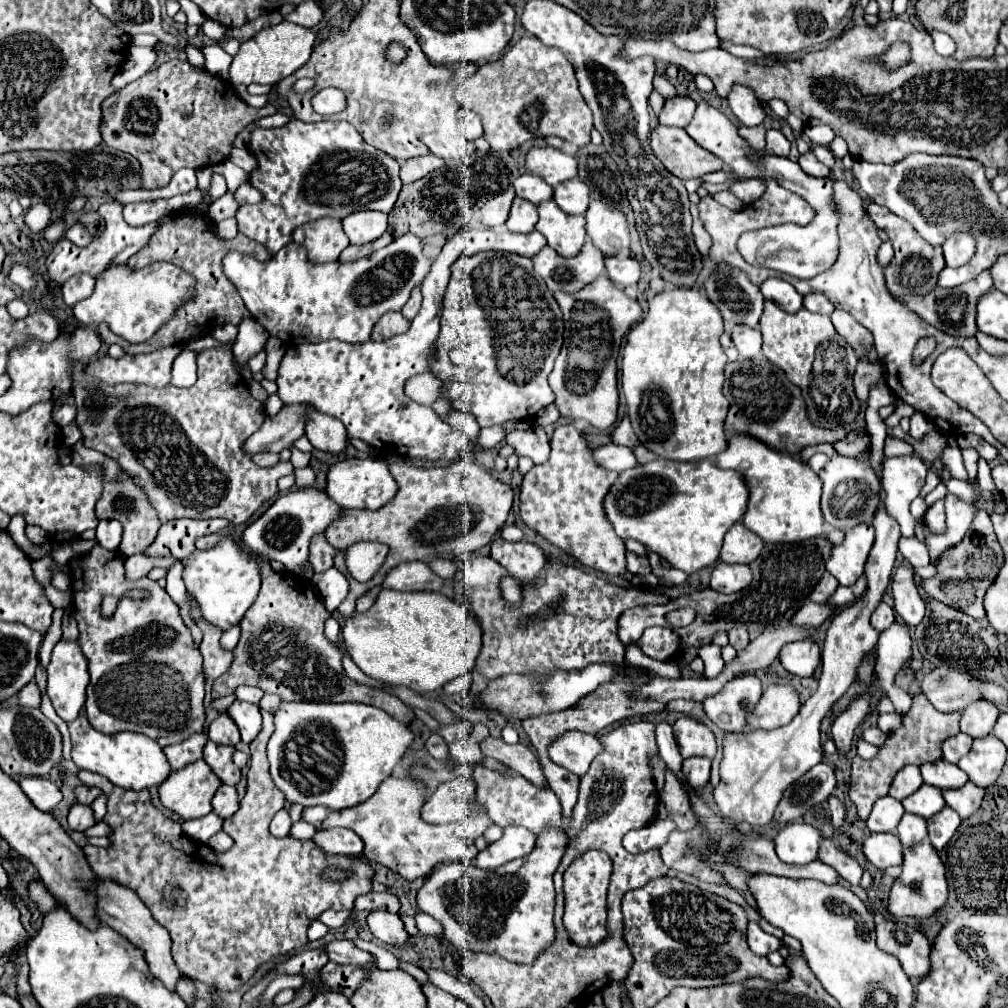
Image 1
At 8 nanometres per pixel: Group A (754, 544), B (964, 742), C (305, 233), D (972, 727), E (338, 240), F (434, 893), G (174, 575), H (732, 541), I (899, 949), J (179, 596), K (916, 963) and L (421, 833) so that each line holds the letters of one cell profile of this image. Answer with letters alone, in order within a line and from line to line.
A H
B
C E
D
F
G J
I K
L

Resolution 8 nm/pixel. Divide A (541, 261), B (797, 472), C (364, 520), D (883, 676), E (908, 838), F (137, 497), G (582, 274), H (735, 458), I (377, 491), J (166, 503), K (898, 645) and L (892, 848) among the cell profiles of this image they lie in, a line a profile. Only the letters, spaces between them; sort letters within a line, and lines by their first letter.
A G
B H
C
D K
E
F
I
J
L

